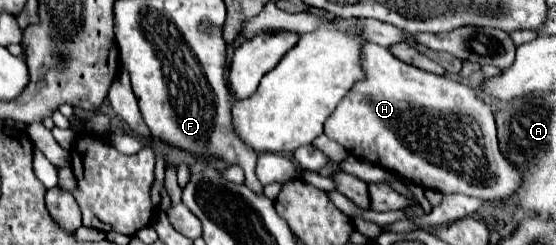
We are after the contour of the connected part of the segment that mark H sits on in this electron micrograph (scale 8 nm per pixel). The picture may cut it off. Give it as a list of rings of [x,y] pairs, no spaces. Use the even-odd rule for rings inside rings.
[[[371,42],[363,44],[361,66],[365,78],[347,92],[343,102],[339,102],[325,122],[325,134],[331,140],[339,142],[349,154],[391,170],[425,190],[439,190],[443,194],[459,192],[483,200],[507,198],[517,190],[521,174],[501,156],[493,112],[473,88],[455,82],[449,76],[437,76],[411,64],[403,64],[391,56],[387,48]]]

